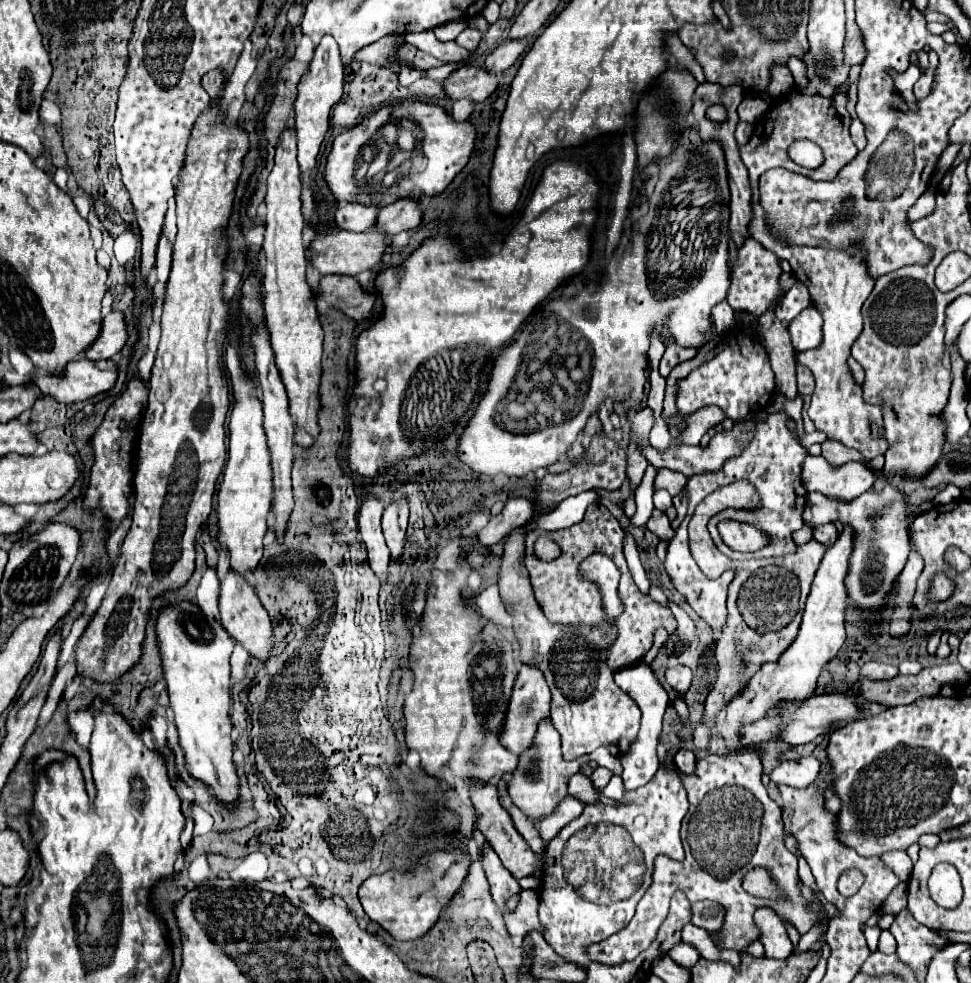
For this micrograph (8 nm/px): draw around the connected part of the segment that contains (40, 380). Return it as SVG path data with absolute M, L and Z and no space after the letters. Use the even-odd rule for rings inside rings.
M74 360L66 368L64 380L56 380L56 376L40 376L34 374L34 382L42 388L42 394L50 394L58 402L84 402L94 398L96 394L108 392L114 388L118 380L118 368L112 360Z

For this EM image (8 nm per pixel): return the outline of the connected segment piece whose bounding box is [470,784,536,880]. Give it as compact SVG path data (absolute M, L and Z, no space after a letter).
M470 784L470 796L472 802L476 806L476 810L480 812L480 822L478 828L482 830L482 834L488 838L488 842L492 844L494 852L498 854L498 858L502 860L502 864L510 870L510 874L520 880L524 876L532 874L532 868L536 868L536 854L530 850L530 846L526 844L526 840L518 834L518 830L512 824L510 814L500 806L498 802L498 792L496 786L492 784Z

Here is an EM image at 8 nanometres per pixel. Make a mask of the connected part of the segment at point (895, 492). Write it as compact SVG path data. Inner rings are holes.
M886 486L880 492L868 490L862 496L858 496L856 500L852 500L852 504L844 504L842 500L828 500L826 496L820 496L820 494L808 494L806 508L804 508L804 524L806 526L842 522L844 526L848 524L854 532L854 546L852 546L850 566L848 566L844 584L846 584L850 604L856 610L862 610L868 614L860 620L860 622L868 624L868 628L864 630L864 636L868 636L868 638L876 638L882 634L880 626L886 620L882 616L882 610L888 606L886 596L892 592L894 582L900 576L900 572L908 560L908 554L910 554L910 542L908 542L908 532L906 532L908 520L912 514L924 512L930 506L932 506L932 502L922 502L914 510L908 508L908 498L904 496L904 492L900 492L898 488L892 488L892 486Z

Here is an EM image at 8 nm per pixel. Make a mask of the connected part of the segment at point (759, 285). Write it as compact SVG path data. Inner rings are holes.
M752 238L746 240L744 248L738 250L738 256L736 256L736 262L732 268L732 284L728 288L726 302L736 312L748 312L752 316L762 316L782 292L780 274L782 274L780 258L774 252L766 250L760 242L752 240Z

